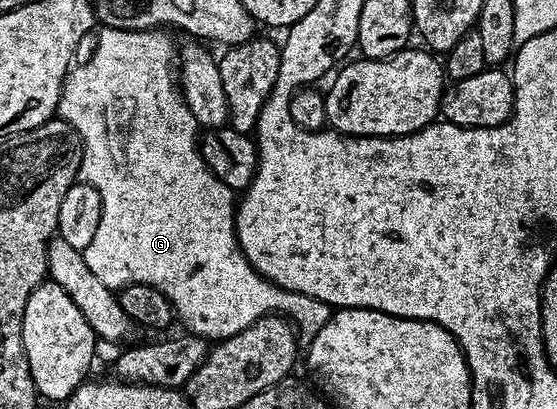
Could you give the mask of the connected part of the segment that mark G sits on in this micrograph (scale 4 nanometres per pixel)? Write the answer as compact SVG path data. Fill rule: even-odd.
M102 28L97 31L98 43L94 46L94 51L90 54L87 62L79 61L77 65L71 69L66 76L66 83L62 85L62 95L58 101L57 117L63 122L70 125L71 131L75 135L82 137L82 146L86 149L86 155L82 158L82 163L78 166L78 178L86 182L95 189L98 197L102 201L102 214L99 216L99 227L96 228L96 234L92 237L92 242L88 244L84 251L84 257L88 268L92 268L92 272L96 272L96 276L100 276L100 280L104 286L111 288L125 288L130 283L138 283L140 285L154 286L163 296L167 298L170 305L173 306L173 313L178 318L182 317L184 321L190 325L189 333L194 336L201 336L203 339L221 340L231 338L233 334L239 334L244 328L248 328L260 318L267 316L289 316L296 323L299 331L307 330L307 335L313 336L317 334L318 329L325 324L327 318L331 317L331 307L325 302L317 302L314 298L309 298L307 294L292 294L288 290L282 290L273 282L269 282L262 275L257 274L252 268L252 264L246 259L240 245L240 234L236 229L236 202L234 206L235 191L228 188L228 184L224 184L217 178L208 168L208 164L202 158L200 149L200 127L198 122L192 116L192 112L188 108L188 104L183 100L180 93L179 83L176 81L176 46L174 50L174 42L166 35L166 32L127 32L125 30L112 30ZM131 98L134 101L134 123L128 126L134 138L128 142L128 149L131 150L130 166L134 170L138 170L138 178L125 178L122 170L118 167L118 162L112 155L106 151L106 145L110 142L110 134L106 131L106 122L102 117L106 114L109 106L114 106L117 102L126 102Z

